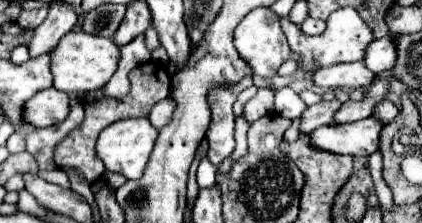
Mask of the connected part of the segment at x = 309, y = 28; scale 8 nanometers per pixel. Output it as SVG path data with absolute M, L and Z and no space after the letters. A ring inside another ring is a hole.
M307 18L307 20L301 24L301 30L303 30L305 34L309 34L309 36L317 36L317 34L321 34L321 32L325 30L325 22Z

